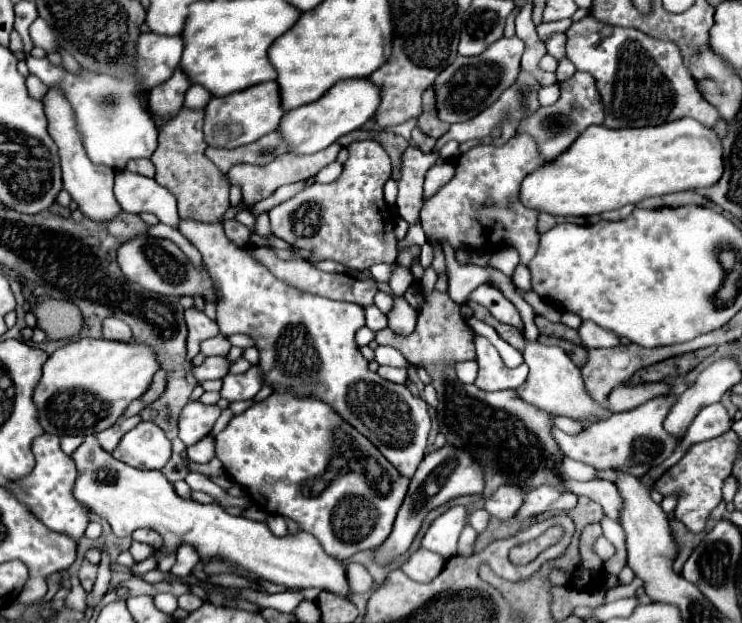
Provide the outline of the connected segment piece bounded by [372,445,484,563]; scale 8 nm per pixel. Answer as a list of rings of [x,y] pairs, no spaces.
[[[446,445],[446,447],[438,449],[438,451],[430,451],[422,459],[418,471],[414,473],[414,477],[410,481],[410,489],[406,493],[406,499],[404,499],[400,511],[398,511],[398,517],[394,521],[394,529],[392,529],[390,537],[378,549],[372,551],[374,561],[376,563],[390,563],[396,557],[404,555],[410,549],[410,545],[412,545],[414,537],[418,535],[426,515],[432,509],[444,505],[444,503],[448,503],[448,501],[452,501],[456,497],[462,497],[462,495],[480,495],[482,489],[484,489],[482,467],[466,451],[454,449],[450,445]]]

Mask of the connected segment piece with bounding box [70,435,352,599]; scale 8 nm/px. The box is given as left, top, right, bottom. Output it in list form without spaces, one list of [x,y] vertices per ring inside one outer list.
[[[86,435],[84,443],[70,457],[78,469],[74,497],[88,505],[92,513],[106,519],[116,537],[128,537],[140,527],[154,529],[162,537],[162,547],[158,549],[164,553],[158,563],[160,571],[170,571],[176,561],[176,549],[180,545],[190,545],[196,549],[200,559],[228,559],[240,569],[254,573],[258,579],[266,579],[288,589],[308,589],[298,585],[310,585],[336,593],[344,599],[350,599],[352,595],[344,563],[327,555],[310,533],[298,531],[296,535],[276,537],[265,522],[234,517],[218,503],[204,505],[192,499],[182,499],[162,471],[142,471],[114,459],[112,453],[98,445],[96,435]]]

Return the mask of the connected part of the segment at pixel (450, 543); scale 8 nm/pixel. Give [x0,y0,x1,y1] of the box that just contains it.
[422,507,466,559]

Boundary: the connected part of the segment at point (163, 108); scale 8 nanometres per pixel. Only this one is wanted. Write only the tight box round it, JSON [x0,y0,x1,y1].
[148,69,190,121]

